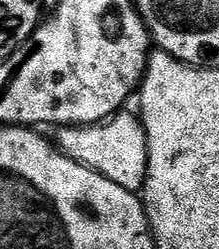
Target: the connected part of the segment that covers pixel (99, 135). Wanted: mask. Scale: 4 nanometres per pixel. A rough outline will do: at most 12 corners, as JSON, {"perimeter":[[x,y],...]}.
{"perimeter":[[120,111],[58,130],[69,159],[138,194],[149,147],[142,120]]}

